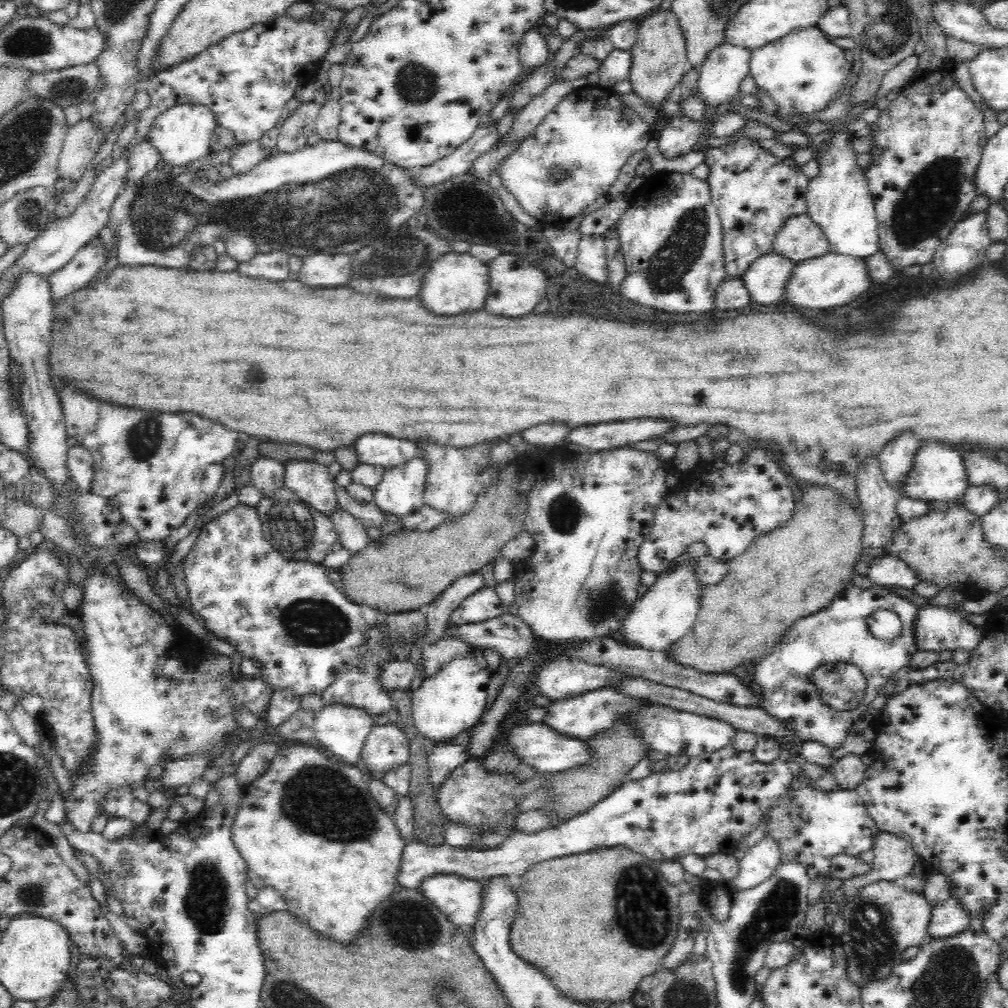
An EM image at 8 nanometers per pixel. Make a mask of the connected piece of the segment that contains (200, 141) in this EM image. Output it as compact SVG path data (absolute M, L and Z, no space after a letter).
M184 103L173 106L156 117L150 126L150 133L146 140L151 140L156 149L160 151L161 164L184 164L199 162L210 154L211 139L217 126L216 115L204 103Z

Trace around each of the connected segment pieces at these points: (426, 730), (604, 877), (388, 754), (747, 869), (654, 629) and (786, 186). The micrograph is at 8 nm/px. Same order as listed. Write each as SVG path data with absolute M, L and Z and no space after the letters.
M478 647L465 653L456 653L430 678L425 678L420 687L411 694L411 713L417 731L430 741L450 741L458 734L474 726L484 710L488 698L488 682L494 672Z
M624 845L610 848L600 847L534 864L524 872L524 876L521 876L521 882L518 884L516 893L520 897L520 910L518 910L518 914L516 914L514 922L512 922L512 930L510 930L512 951L519 958L524 958L532 966L536 966L550 980L552 986L562 990L562 994L573 1001L608 1001L613 1005L623 1001L630 1002L637 994L641 982L648 976L655 974L660 968L660 962L670 952L672 944L674 944L674 940L678 936L681 916L678 900L682 896L682 890L678 885L674 885L664 878L658 862L646 858L642 853L632 851Z
M395 724L373 725L360 754L360 766L366 772L386 772L407 765L410 756L408 737Z
M765 832L752 848L743 853L739 861L740 872L734 878L734 885L740 891L764 882L782 859L780 845L772 835Z
M695 558L687 559L672 568L668 574L657 575L657 579L646 593L641 595L634 611L625 621L625 626L620 630L626 638L624 644L638 646L646 650L666 650L668 644L674 644L682 638L687 630L692 628L699 612L702 600L702 583L698 579L698 563L692 563Z
M748 138L708 150L705 161L710 167L710 196L722 223L726 274L740 279L752 262L773 253L776 234L784 222L807 212L808 174L791 156L778 158Z

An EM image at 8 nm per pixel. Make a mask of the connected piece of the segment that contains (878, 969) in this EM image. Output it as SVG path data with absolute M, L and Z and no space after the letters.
M878 881L846 899L840 910L846 924L839 940L848 955L849 976L864 988L870 980L886 978L896 963L903 962L904 949L922 944L933 905L923 894L906 890L898 882Z

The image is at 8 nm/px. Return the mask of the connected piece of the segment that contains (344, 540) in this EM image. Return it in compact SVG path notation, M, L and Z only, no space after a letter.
M341 508L331 518L331 522L335 527L337 541L341 546L348 550L352 556L365 550L370 539L366 535L366 527L364 527L356 518L353 518L349 512Z

